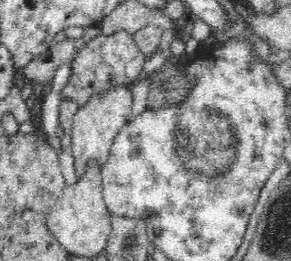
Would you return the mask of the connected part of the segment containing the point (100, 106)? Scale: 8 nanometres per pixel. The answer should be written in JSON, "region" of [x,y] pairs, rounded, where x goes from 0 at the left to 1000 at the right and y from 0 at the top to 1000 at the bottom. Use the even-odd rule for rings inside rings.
{"region":[[[402,322],[354,352],[333,352],[306,368],[306,383],[292,398],[275,402],[258,425],[244,506],[244,582],[258,605],[261,667],[271,678],[285,678],[296,655],[306,648],[306,613],[333,613],[340,636],[351,636],[371,605],[388,529],[402,517],[402,498],[416,490],[450,441],[454,368],[447,326]]]}

